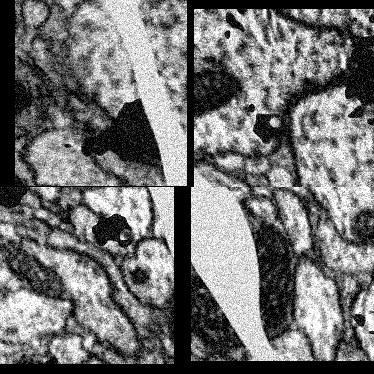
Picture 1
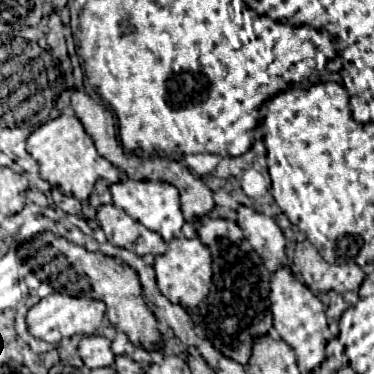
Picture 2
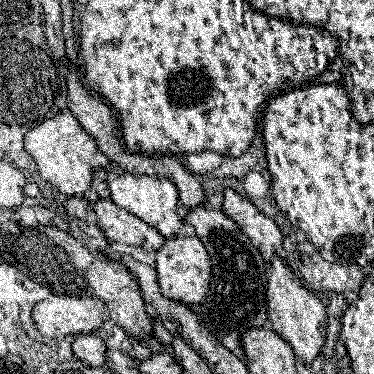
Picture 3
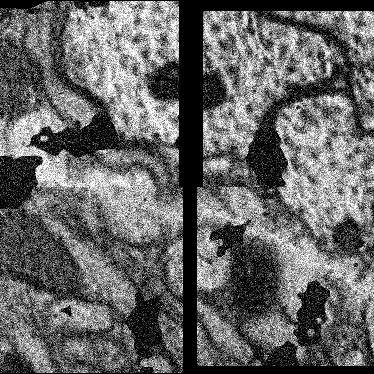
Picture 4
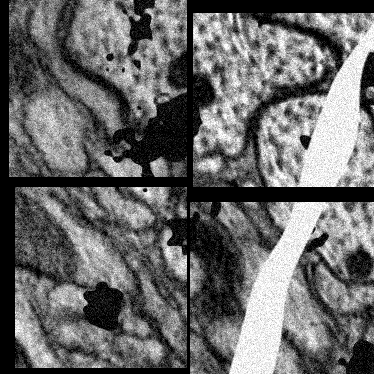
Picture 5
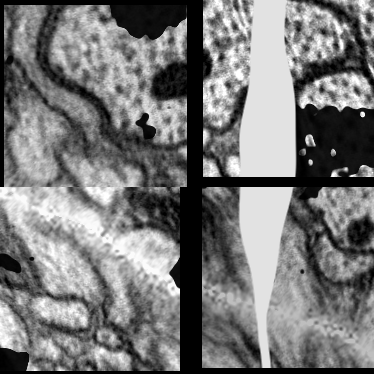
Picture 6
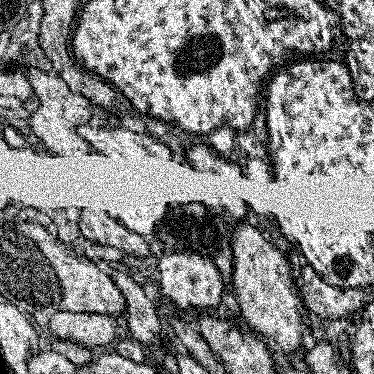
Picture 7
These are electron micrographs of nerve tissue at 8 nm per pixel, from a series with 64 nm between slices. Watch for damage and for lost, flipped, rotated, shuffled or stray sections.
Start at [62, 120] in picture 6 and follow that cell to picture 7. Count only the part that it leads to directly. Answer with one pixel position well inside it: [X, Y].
[62, 112]

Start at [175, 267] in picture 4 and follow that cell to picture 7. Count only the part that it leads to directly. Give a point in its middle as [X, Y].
[187, 280]

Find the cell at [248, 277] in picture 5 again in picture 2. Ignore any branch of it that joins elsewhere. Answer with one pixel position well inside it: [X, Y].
[299, 317]

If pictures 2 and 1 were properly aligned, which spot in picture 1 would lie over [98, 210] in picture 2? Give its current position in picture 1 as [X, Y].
[66, 208]

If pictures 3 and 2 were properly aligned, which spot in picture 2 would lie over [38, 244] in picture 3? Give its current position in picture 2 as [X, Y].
[38, 244]

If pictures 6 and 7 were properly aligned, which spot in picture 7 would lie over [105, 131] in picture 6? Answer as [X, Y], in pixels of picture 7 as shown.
[128, 115]

